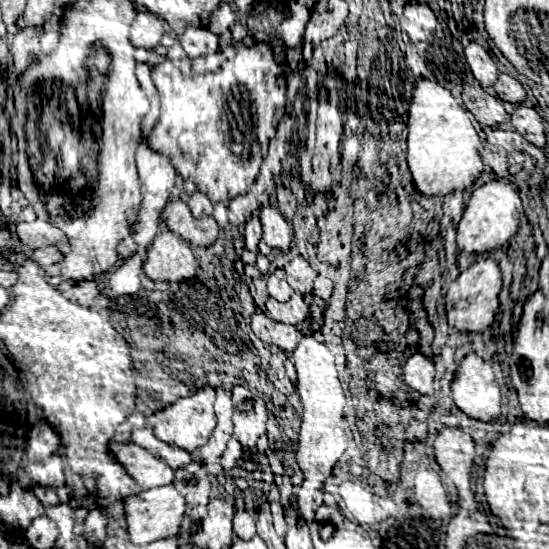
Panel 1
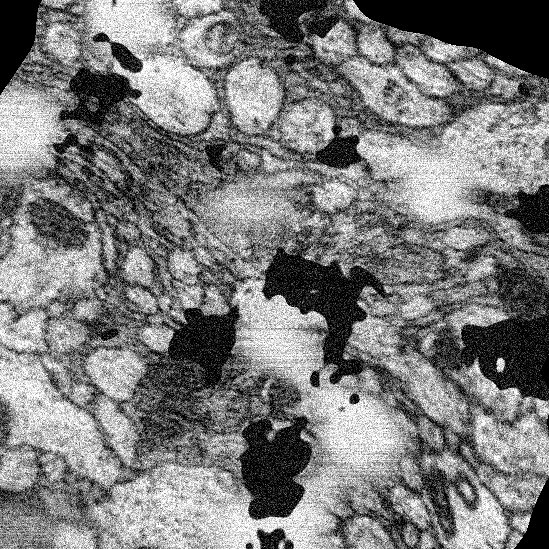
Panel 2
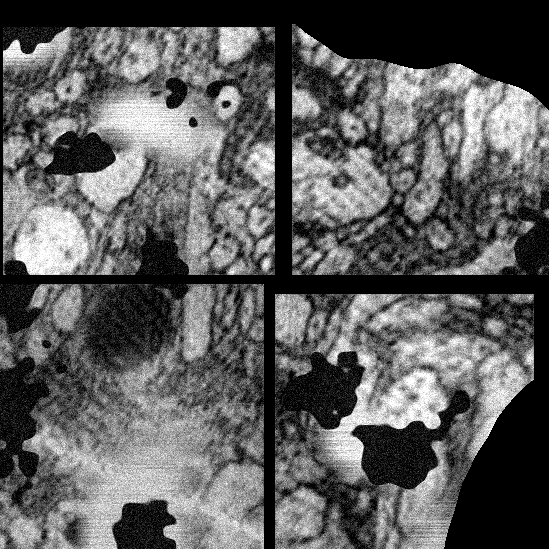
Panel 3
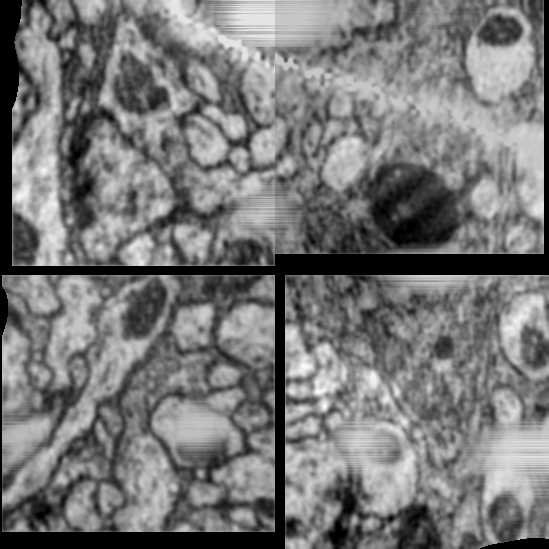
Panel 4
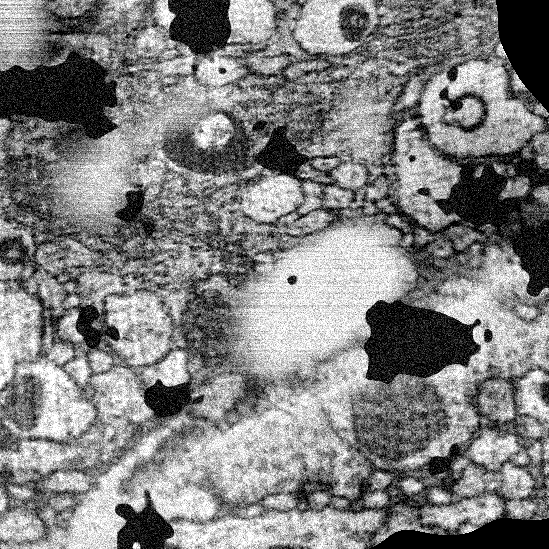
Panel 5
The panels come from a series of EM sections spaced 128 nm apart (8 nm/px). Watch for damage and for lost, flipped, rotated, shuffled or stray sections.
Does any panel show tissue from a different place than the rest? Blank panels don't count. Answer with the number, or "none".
none

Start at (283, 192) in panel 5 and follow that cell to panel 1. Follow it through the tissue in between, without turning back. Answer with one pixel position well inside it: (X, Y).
(322, 438)

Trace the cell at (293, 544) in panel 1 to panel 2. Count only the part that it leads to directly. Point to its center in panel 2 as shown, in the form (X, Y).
(528, 443)

